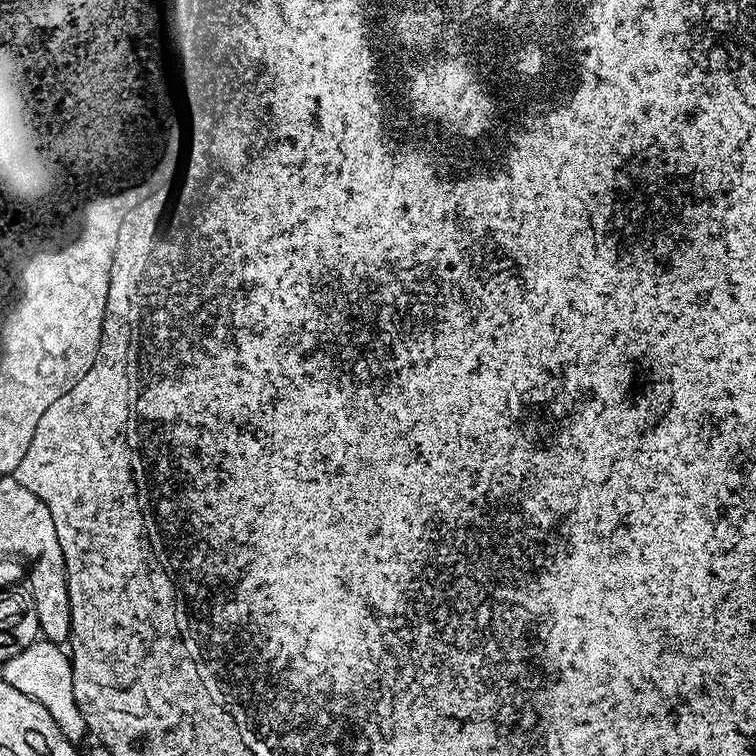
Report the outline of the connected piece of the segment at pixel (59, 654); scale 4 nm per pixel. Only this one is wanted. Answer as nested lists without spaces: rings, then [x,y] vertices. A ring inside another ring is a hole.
[[[37,638],[30,646],[26,646],[26,650],[14,654],[14,658],[3,661],[2,668],[4,668],[2,679],[10,686],[14,686],[14,690],[22,690],[22,694],[30,694],[34,702],[42,702],[42,706],[50,710],[50,718],[58,722],[62,734],[66,734],[71,744],[79,745],[80,739],[89,735],[86,718],[82,710],[78,710],[78,702],[74,702],[72,662],[69,653],[61,645]]]

